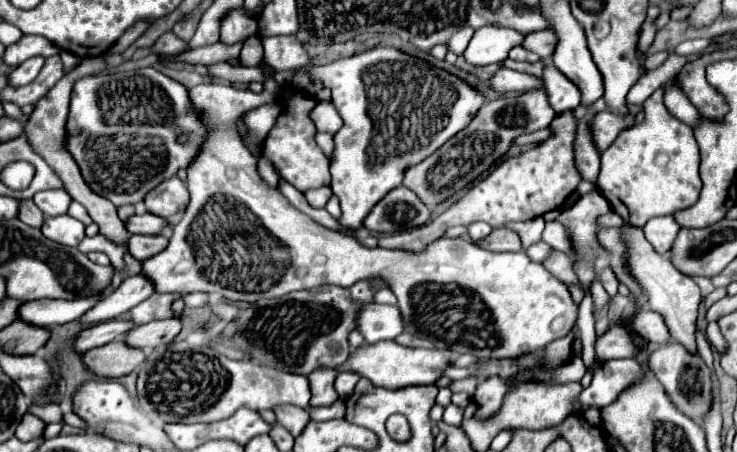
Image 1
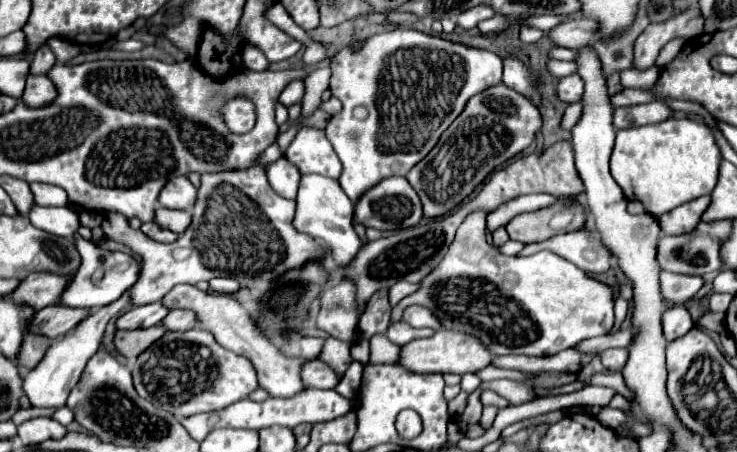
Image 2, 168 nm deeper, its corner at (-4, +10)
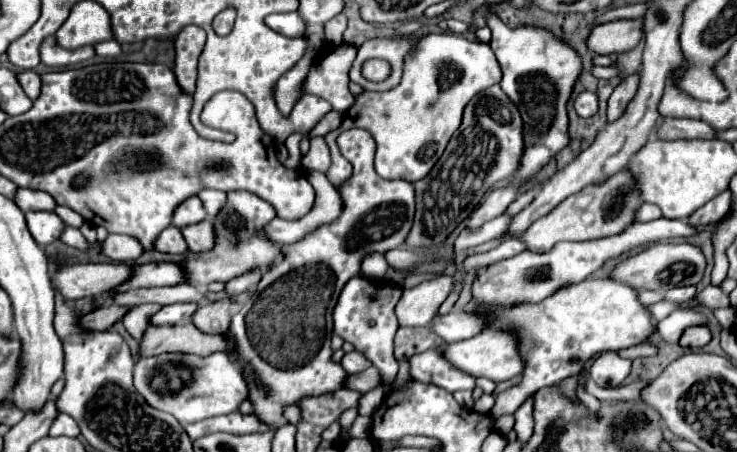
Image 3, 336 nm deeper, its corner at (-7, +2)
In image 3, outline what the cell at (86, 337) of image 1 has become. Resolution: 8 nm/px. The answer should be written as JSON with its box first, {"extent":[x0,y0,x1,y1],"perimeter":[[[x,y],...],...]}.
{"extent":[151,303,199,325],"perimeter":[[[175,303],[175,305],[167,305],[157,315],[151,317],[151,323],[153,325],[187,323],[187,321],[191,321],[195,309],[199,309],[199,305],[195,305],[195,303]]]}

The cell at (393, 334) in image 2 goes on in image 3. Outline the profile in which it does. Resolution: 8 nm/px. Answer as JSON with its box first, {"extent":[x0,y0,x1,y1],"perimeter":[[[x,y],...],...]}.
{"extent":[395,327,443,361],"perimeter":[[[399,327],[395,335],[395,357],[399,361],[409,361],[413,355],[441,345],[443,339],[431,333],[431,327]]]}

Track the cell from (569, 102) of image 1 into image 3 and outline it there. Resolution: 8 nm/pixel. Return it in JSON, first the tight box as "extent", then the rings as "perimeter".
{"extent":[575,93,599,117],"perimeter":[[[581,93],[577,99],[575,99],[575,111],[581,115],[581,117],[593,117],[597,113],[599,105],[597,105],[597,95],[595,93]]]}

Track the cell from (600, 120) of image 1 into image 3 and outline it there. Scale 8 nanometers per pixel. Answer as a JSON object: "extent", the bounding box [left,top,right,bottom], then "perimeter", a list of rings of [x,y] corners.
{"extent":[657,117,715,141],"perimeter":[[[665,117],[663,123],[657,127],[657,137],[665,141],[677,139],[715,139],[715,129],[705,121],[697,119],[669,119]]]}

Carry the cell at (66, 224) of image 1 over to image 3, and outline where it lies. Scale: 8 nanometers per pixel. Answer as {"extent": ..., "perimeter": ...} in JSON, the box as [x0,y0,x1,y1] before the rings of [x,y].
{"extent":[25,211,65,247],"perimeter":[[[29,211],[25,213],[25,223],[31,237],[41,247],[57,241],[65,227],[65,223],[53,211]]]}

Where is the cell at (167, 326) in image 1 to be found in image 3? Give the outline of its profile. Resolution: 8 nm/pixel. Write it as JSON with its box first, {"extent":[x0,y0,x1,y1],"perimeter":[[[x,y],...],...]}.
{"extent":[193,297,235,333],"perimeter":[[[225,297],[219,299],[215,303],[207,303],[201,305],[197,309],[197,313],[193,315],[193,323],[197,325],[197,329],[201,329],[203,333],[227,333],[229,329],[229,321],[231,321],[231,311],[229,307],[235,303],[235,299]]]}

